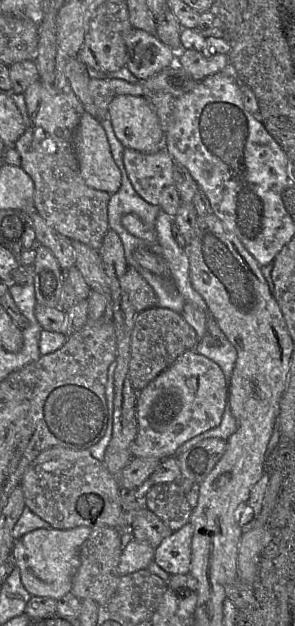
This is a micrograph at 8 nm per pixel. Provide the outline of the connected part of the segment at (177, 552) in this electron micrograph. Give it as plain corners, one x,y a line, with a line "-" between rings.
190,523
174,531
155,548
154,562
170,575
189,574
192,537
193,527

